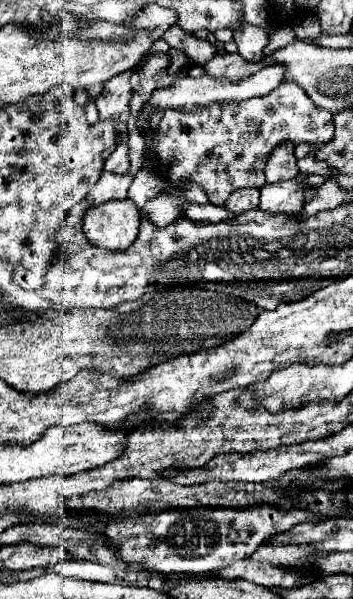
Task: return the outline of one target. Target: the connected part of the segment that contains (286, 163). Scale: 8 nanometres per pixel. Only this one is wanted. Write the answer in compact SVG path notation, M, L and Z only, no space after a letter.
M276 147L266 163L266 183L280 183L284 179L298 177L294 147Z

